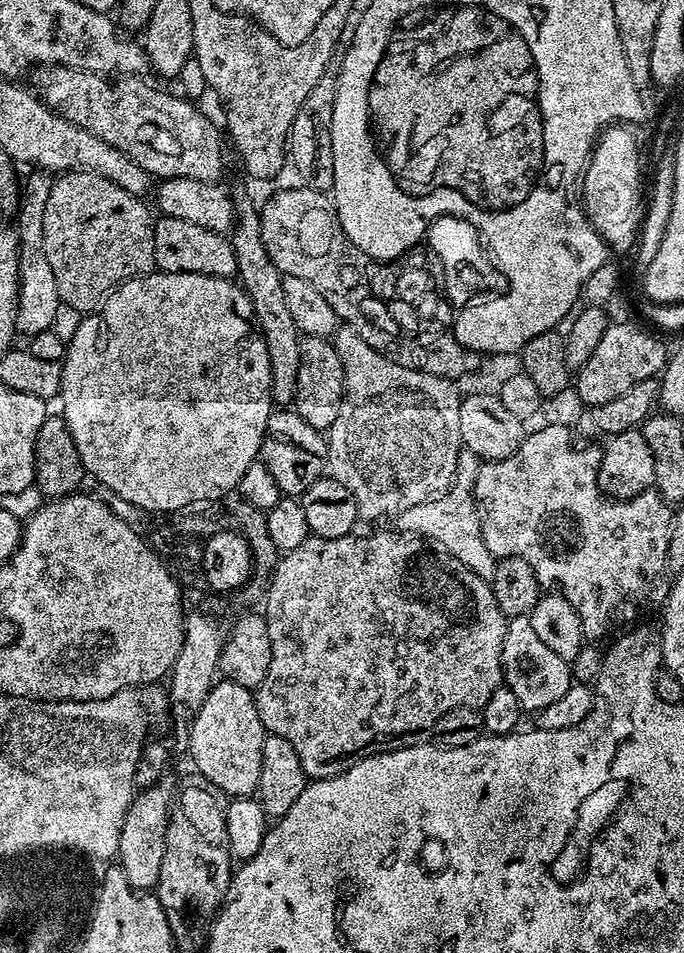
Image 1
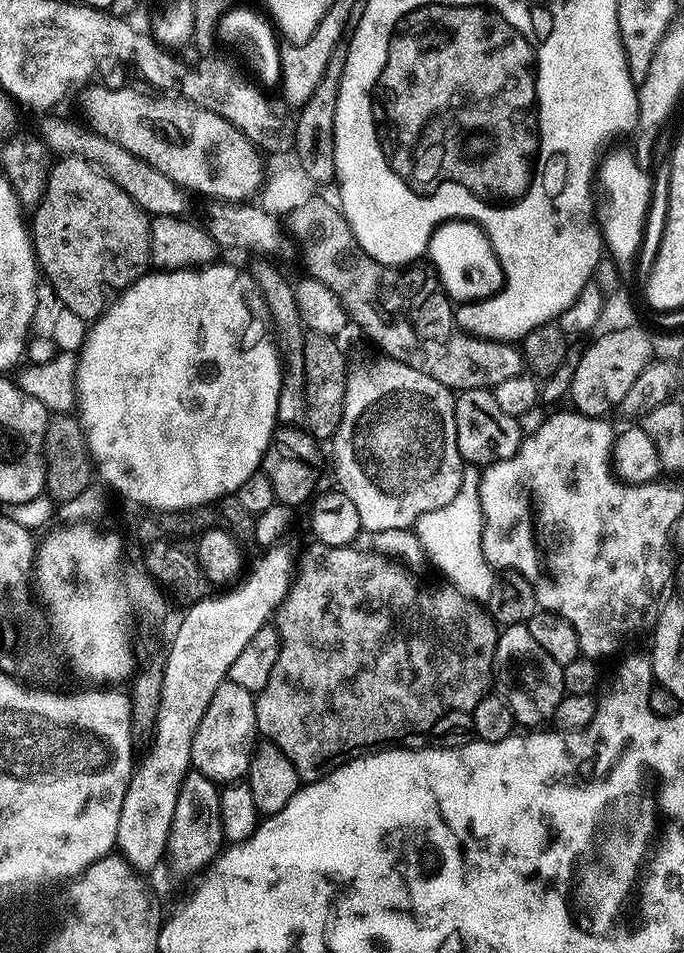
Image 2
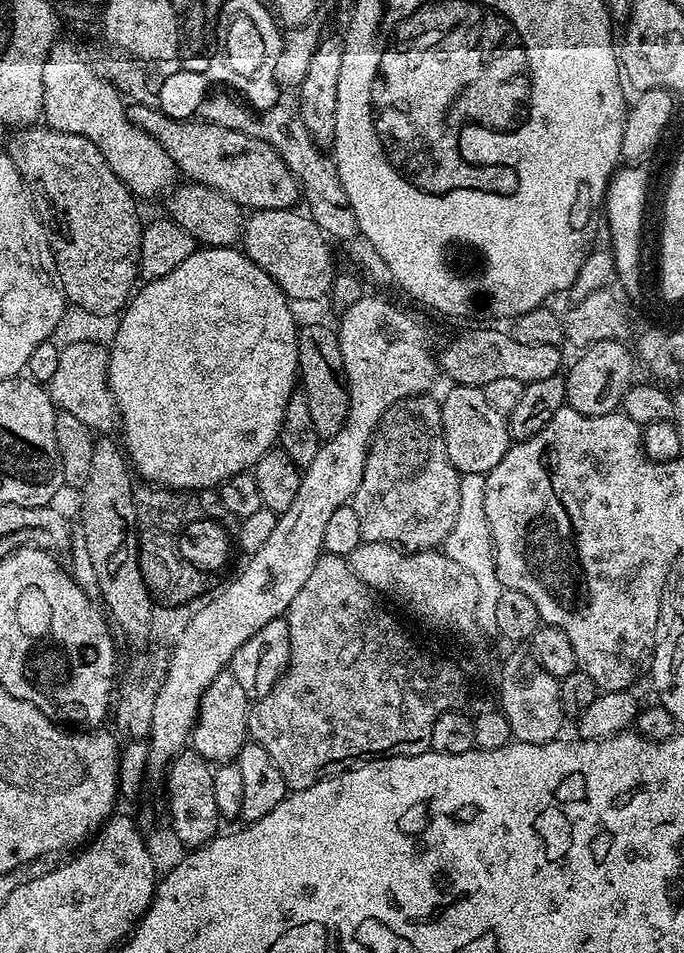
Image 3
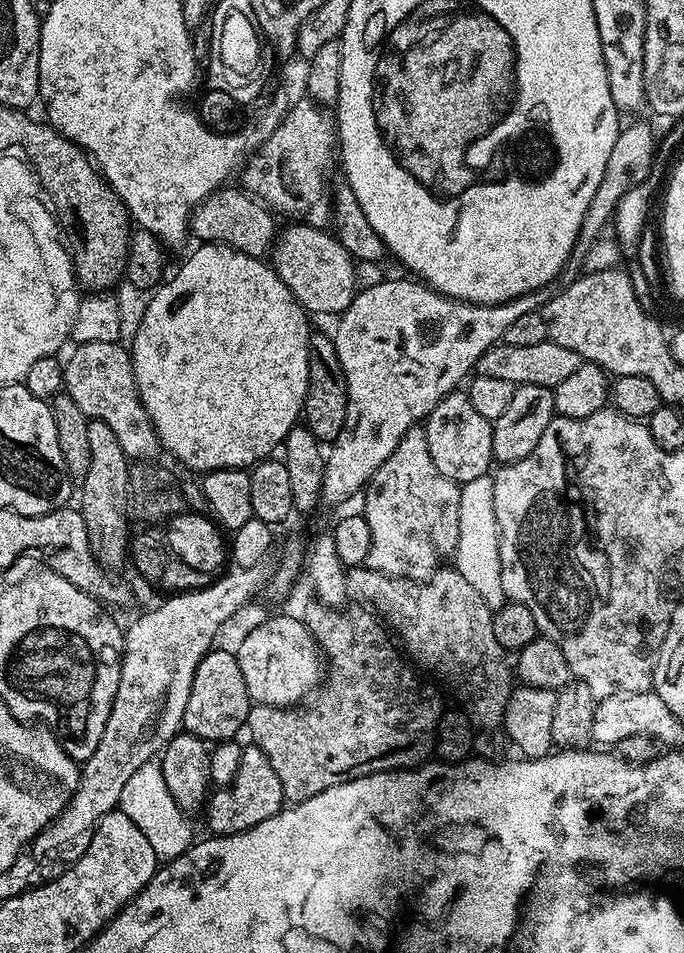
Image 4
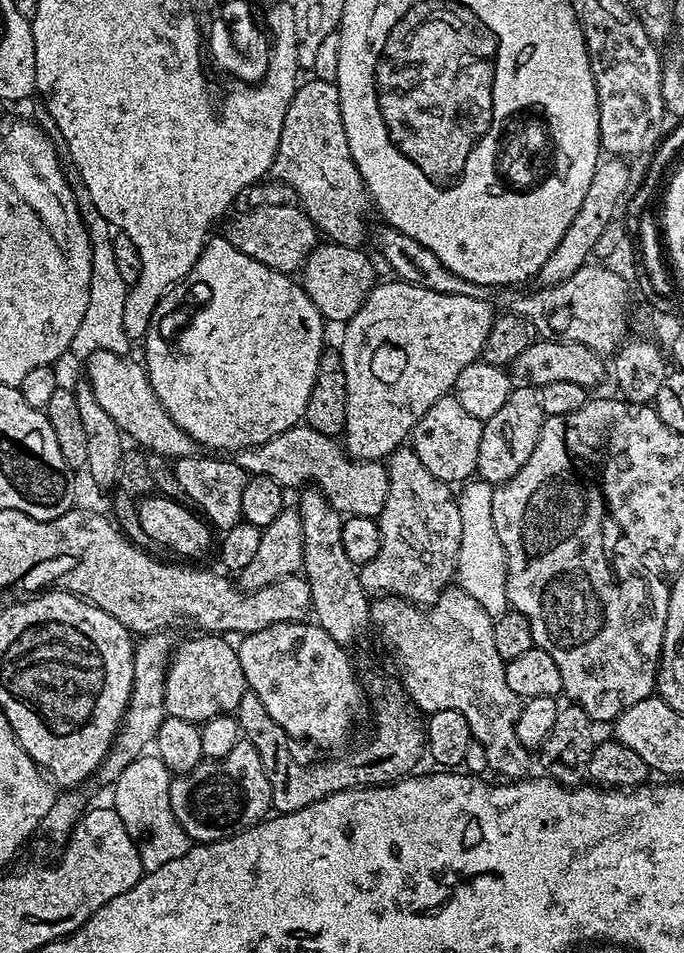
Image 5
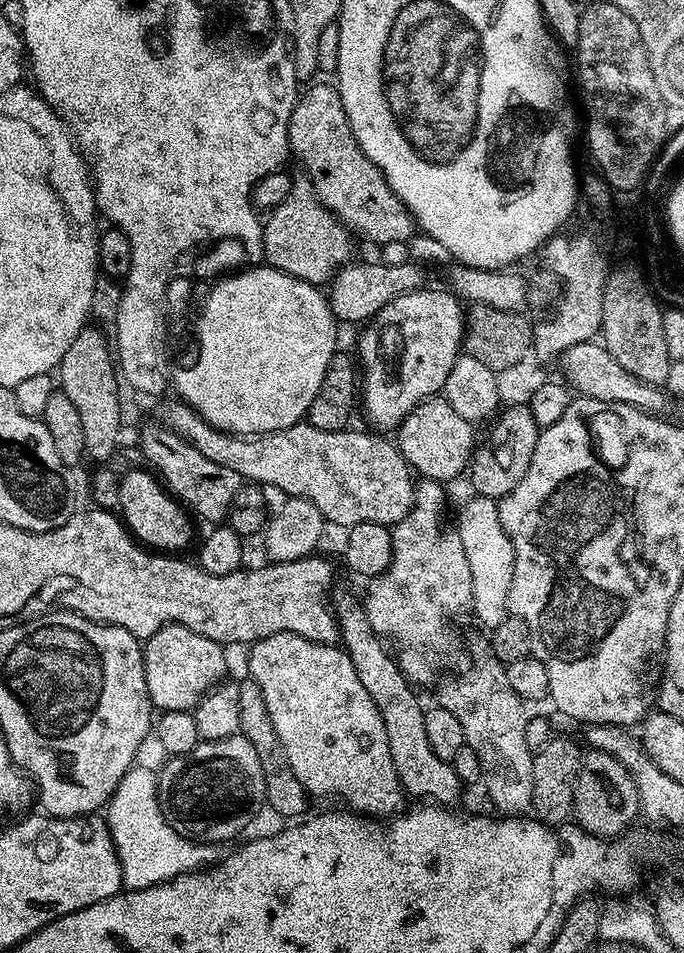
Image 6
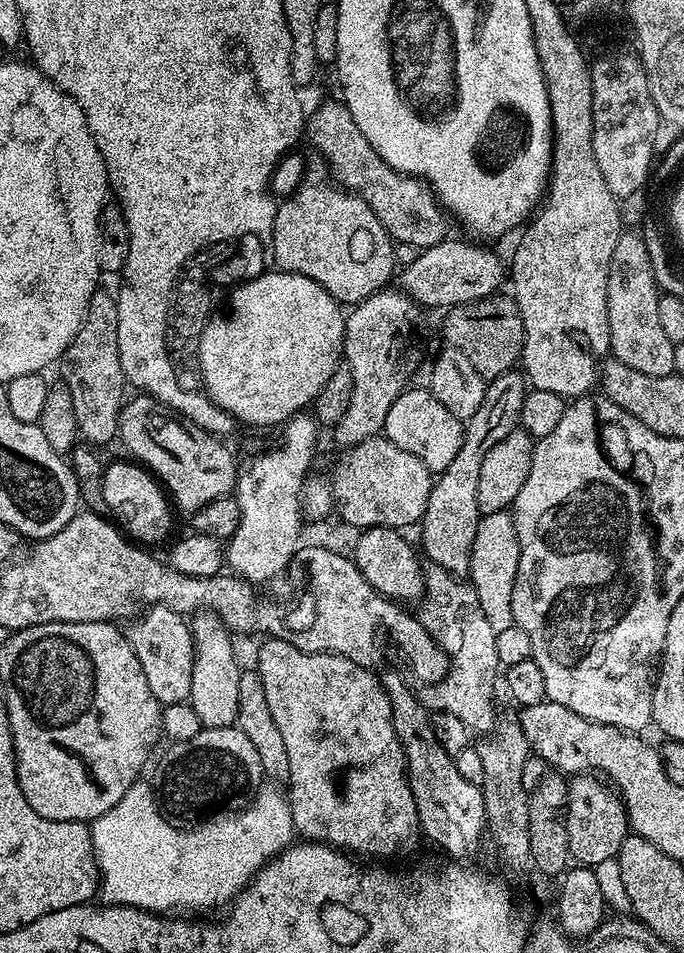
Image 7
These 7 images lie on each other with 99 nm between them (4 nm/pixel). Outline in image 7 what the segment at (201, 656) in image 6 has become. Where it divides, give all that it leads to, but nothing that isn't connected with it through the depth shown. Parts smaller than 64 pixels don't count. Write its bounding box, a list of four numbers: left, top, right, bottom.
[130,604,194,705]

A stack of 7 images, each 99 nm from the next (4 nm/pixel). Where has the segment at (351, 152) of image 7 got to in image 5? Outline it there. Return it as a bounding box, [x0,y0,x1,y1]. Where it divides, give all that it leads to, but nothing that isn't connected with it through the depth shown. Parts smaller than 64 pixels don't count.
[271,78,370,248]

